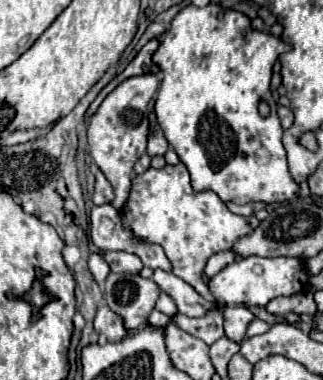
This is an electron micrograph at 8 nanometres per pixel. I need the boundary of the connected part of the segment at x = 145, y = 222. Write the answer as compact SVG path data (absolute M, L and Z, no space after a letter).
M182 163L162 169L150 167L142 175L134 175L128 201L118 213L124 229L128 229L134 239L160 245L174 267L174 275L206 299L210 297L208 285L202 281L206 261L218 251L232 249L238 239L252 233L260 223L254 215L242 217L230 213L216 193L194 193L188 169Z

